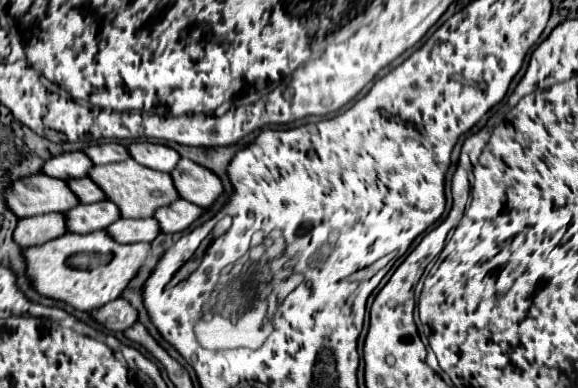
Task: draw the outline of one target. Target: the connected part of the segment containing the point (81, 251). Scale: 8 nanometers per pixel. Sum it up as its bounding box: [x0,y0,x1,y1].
[25,232,151,310]

